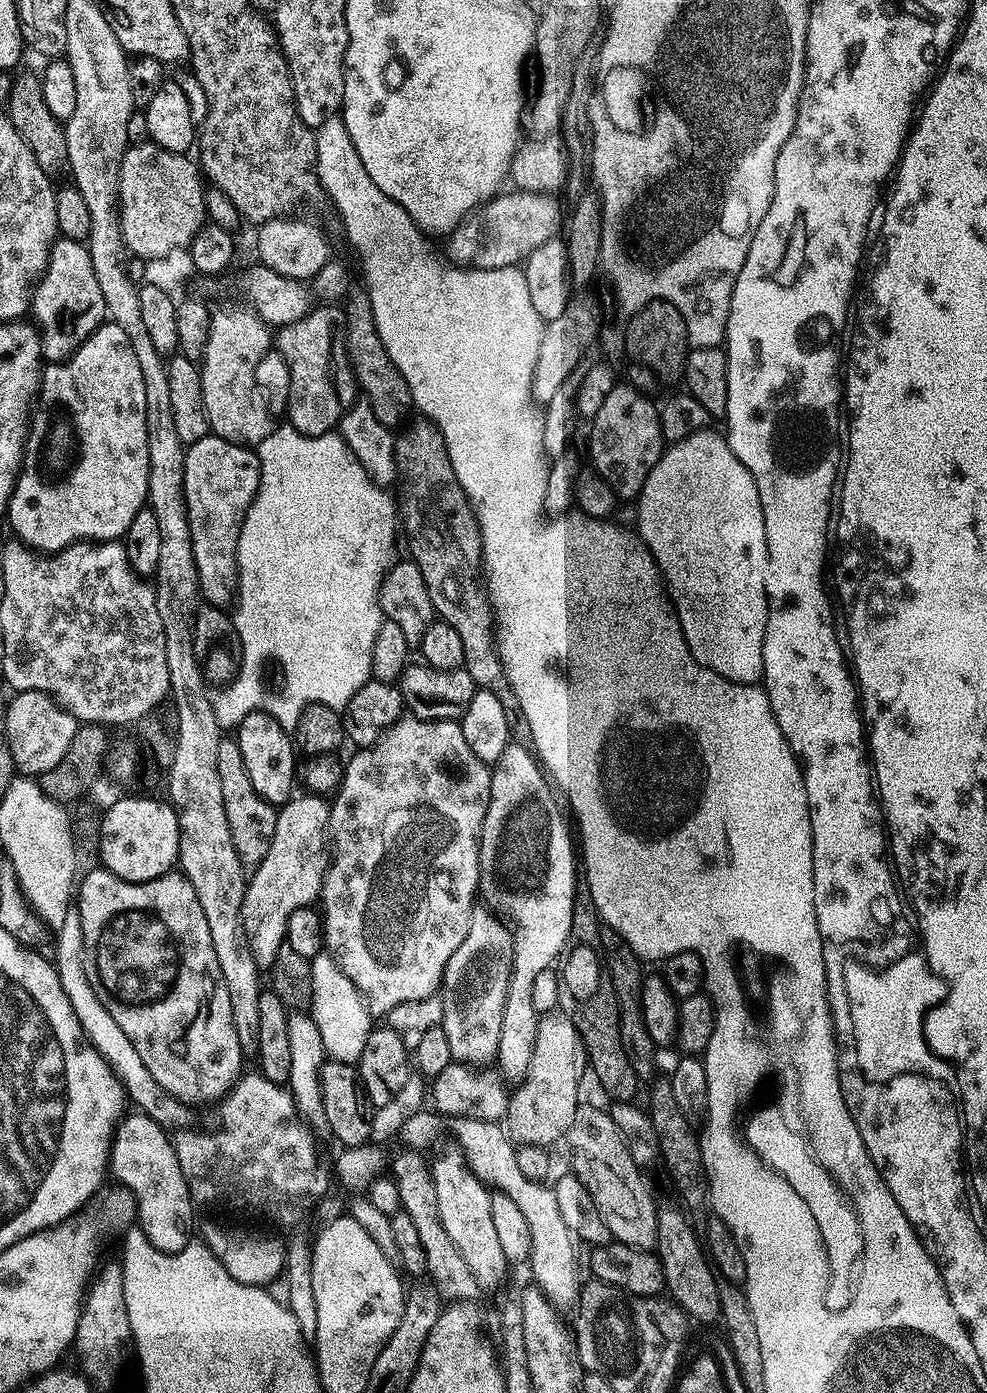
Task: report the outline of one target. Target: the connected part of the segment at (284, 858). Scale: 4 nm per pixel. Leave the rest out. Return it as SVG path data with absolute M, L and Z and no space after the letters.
M320 794L293 795L291 800L279 805L274 826L274 838L270 842L270 850L266 850L266 858L251 873L244 890L244 901L240 910L240 926L247 951L256 960L260 970L271 969L274 958L278 954L278 946L285 943L286 922L290 914L299 908L307 908L317 903L320 889L324 886L326 871L326 829L328 827L329 801Z

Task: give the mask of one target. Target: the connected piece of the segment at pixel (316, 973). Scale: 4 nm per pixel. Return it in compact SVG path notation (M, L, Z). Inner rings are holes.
M331 954L313 956L311 961L312 1003L310 1015L312 1021L318 1026L318 1034L322 1034L324 1051L333 1060L343 1064L356 1064L362 1054L362 1046L366 1046L366 1038L372 1033L374 1027L374 1020L368 1011L367 1003L354 986L354 982L350 982L350 978L346 978L346 974L342 974L342 970L336 965L336 960Z

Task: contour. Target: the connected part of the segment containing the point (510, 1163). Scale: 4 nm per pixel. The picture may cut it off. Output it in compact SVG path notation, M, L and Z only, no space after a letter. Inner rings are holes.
M475 1116L451 1117L452 1136L455 1147L466 1158L470 1170L492 1192L506 1194L518 1205L518 1211L530 1225L530 1254L527 1267L532 1268L535 1285L544 1293L552 1304L563 1308L564 1305L575 1305L582 1287L582 1279L576 1273L576 1248L574 1237L567 1228L558 1210L555 1190L547 1183L531 1180L522 1175L516 1157L517 1147L512 1144L505 1130L497 1121L479 1120Z

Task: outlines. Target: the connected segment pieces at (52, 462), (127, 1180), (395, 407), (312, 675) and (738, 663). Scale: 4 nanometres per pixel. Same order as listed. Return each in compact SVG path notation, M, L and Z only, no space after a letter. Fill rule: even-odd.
M105 322L96 329L94 334L90 334L90 338L86 338L86 342L81 348L78 349L75 354L69 356L67 360L59 362L52 362L43 369L40 378L40 390L38 393L38 399L34 404L34 411L30 416L30 427L28 429L28 438L24 441L24 463L20 466L20 476L16 479L16 485L12 491L12 497L8 500L8 511L6 513L6 519L10 527L16 531L15 539L17 541L27 544L34 550L59 550L68 547L73 542L81 540L91 540L94 542L116 542L121 539L122 533L128 529L128 524L134 522L134 514L137 508L145 507L148 499L148 479L150 478L150 446L148 445L148 431L146 430L146 389L142 383L142 370L138 367L138 358L134 355L134 346L130 346L130 338L126 338L126 334L122 331L122 326L111 322Z
M143 1114L125 1115L116 1125L116 1135L112 1142L111 1175L116 1175L121 1185L129 1192L136 1190L171 1190L172 1200L176 1191L180 1192L180 1204L184 1204L184 1187L188 1180L174 1170L176 1145L173 1137L162 1126Z
M360 298L352 304L352 309L346 312L344 324L344 352L348 355L348 364L352 367L352 376L361 388L363 399L368 401L374 410L374 418L387 428L395 429L396 423L413 407L410 386L406 386L406 378L394 366L390 354L386 354L386 346L382 346L382 338L378 338L378 326L374 326L372 303L366 298Z
M287 422L281 424L281 428L280 425L273 427L270 435L255 449L255 454L260 460L260 481L256 497L248 508L238 538L236 571L240 574L240 583L234 601L236 612L233 611L231 617L240 639L240 674L234 681L234 688L248 695L249 709L263 709L269 712L281 726L292 730L295 729L300 710L305 704L319 703L342 710L348 705L350 698L354 698L357 690L372 679L370 654L374 646L374 634L378 634L378 626L385 620L384 611L380 609L380 583L394 563L392 555L396 552L396 536L398 540L398 508L393 497L391 500L384 493L387 491L381 485L375 484L368 477L368 471L361 464L357 464L348 447L338 442L335 431L330 431L324 436L304 436L291 424ZM271 656L280 663L280 668L284 671L285 688L277 696L272 692L264 692L264 684L260 681L260 675L264 672L264 660L270 659Z
M701 430L689 436L669 443L661 452L656 465L648 471L646 482L642 486L638 503L640 503L640 528L638 535L660 568L660 575L664 577L666 591L671 599L672 607L676 609L676 617L682 626L682 634L686 638L686 646L697 664L706 666L722 678L732 680L735 684L754 684L764 674L764 635L768 621L768 595L764 579L768 573L768 546L766 544L766 522L762 518L762 502L760 491L746 466L734 454L727 439L713 430Z

